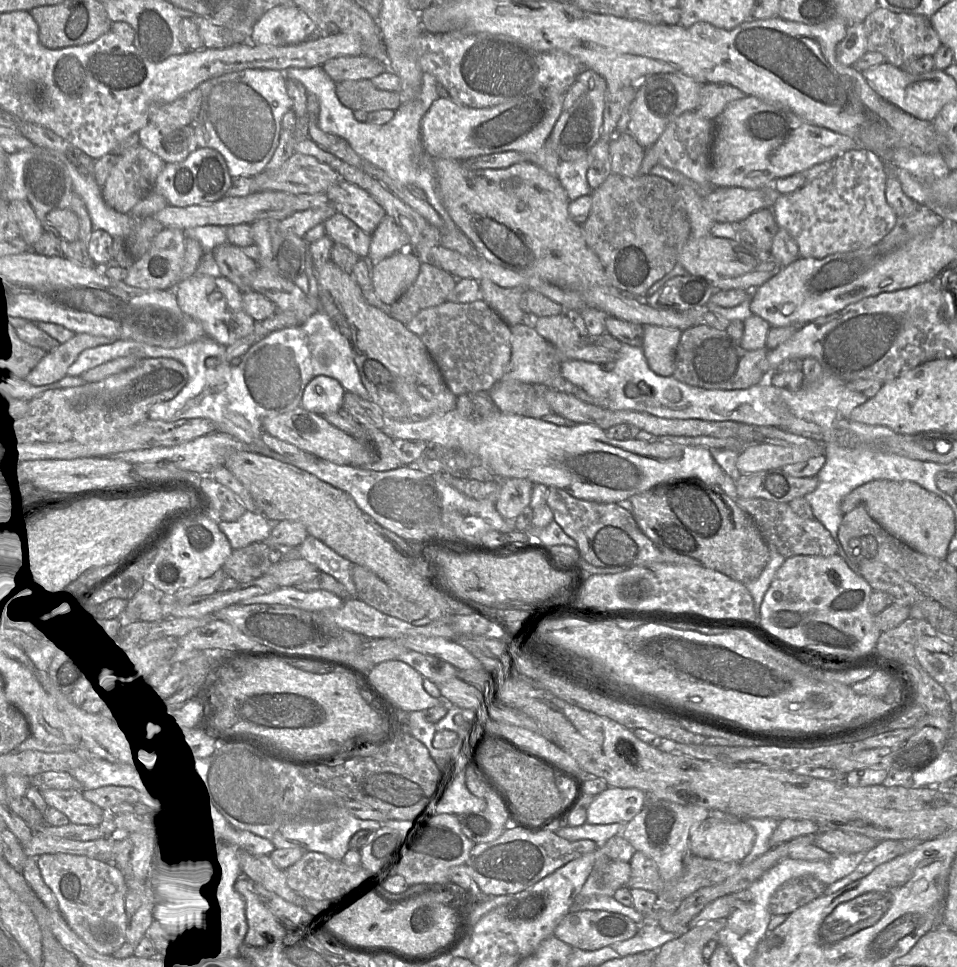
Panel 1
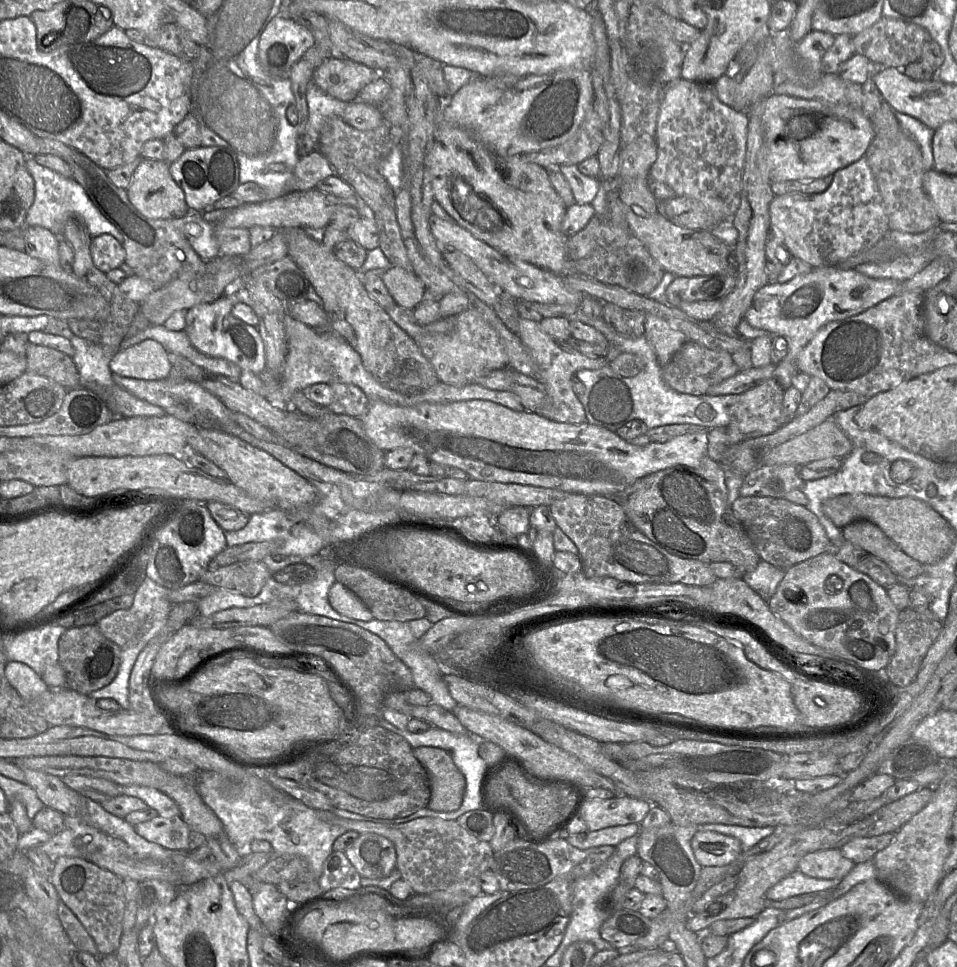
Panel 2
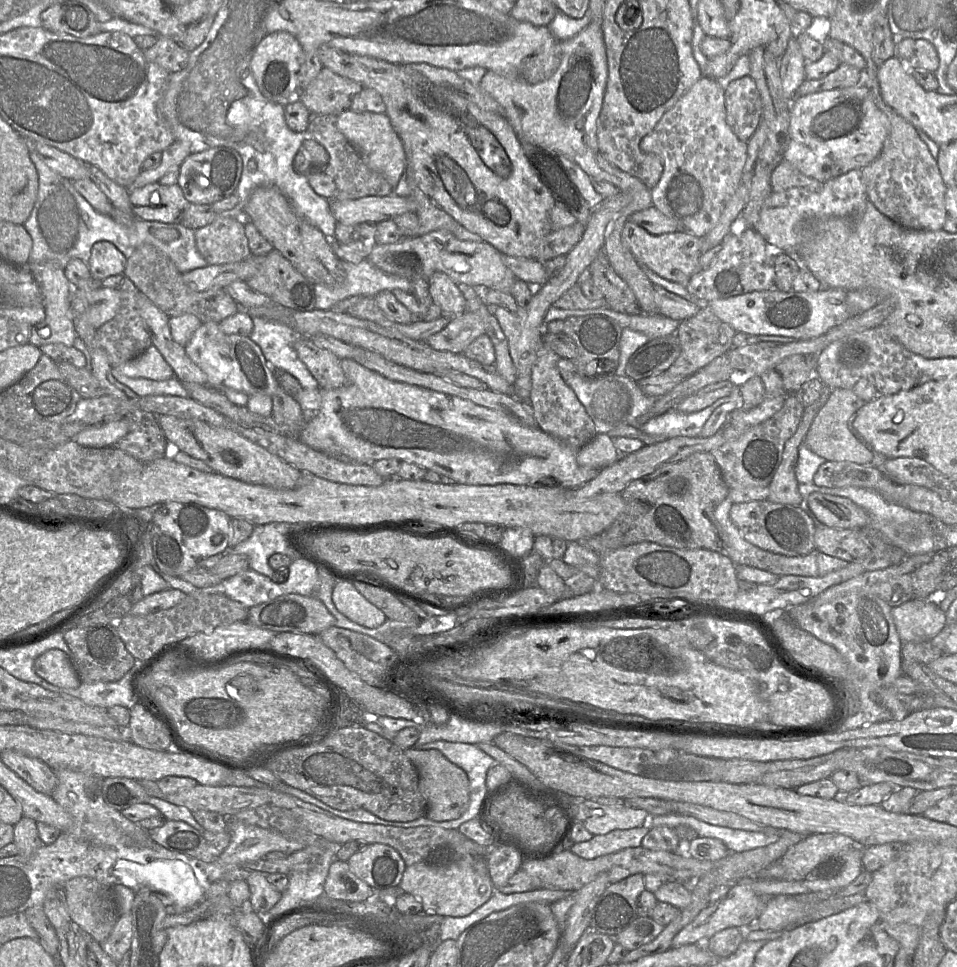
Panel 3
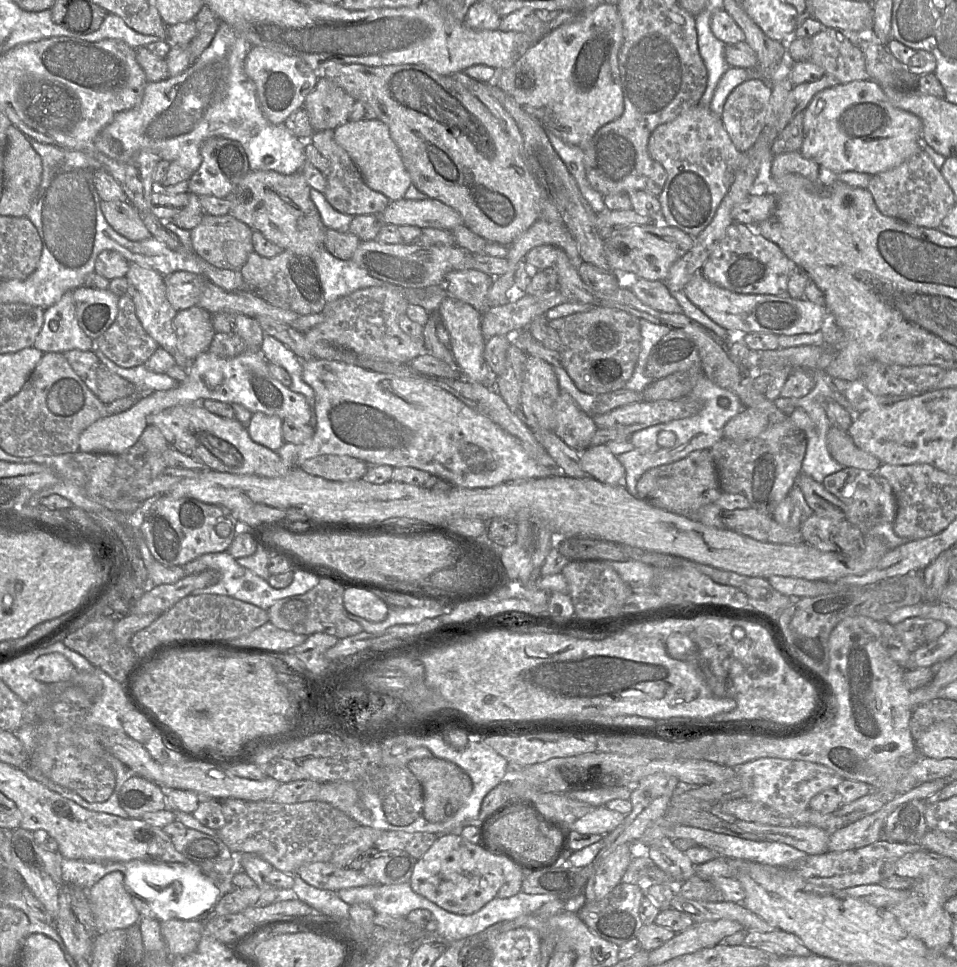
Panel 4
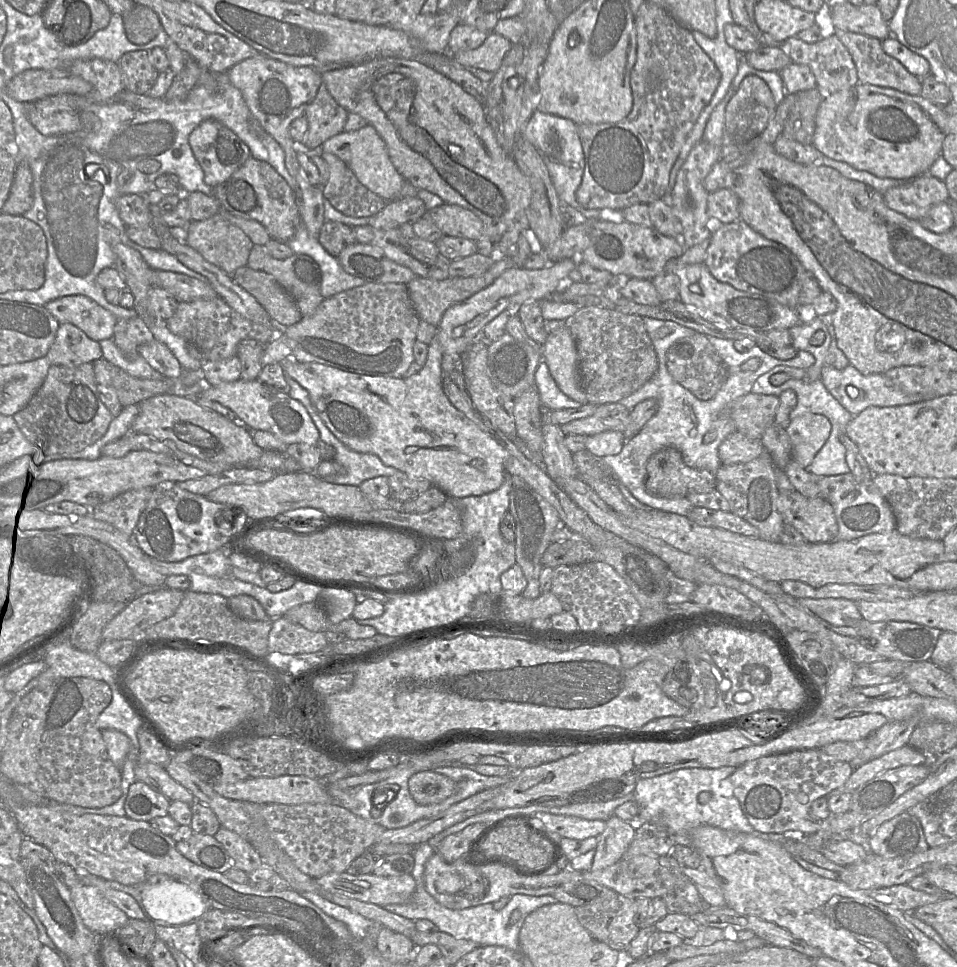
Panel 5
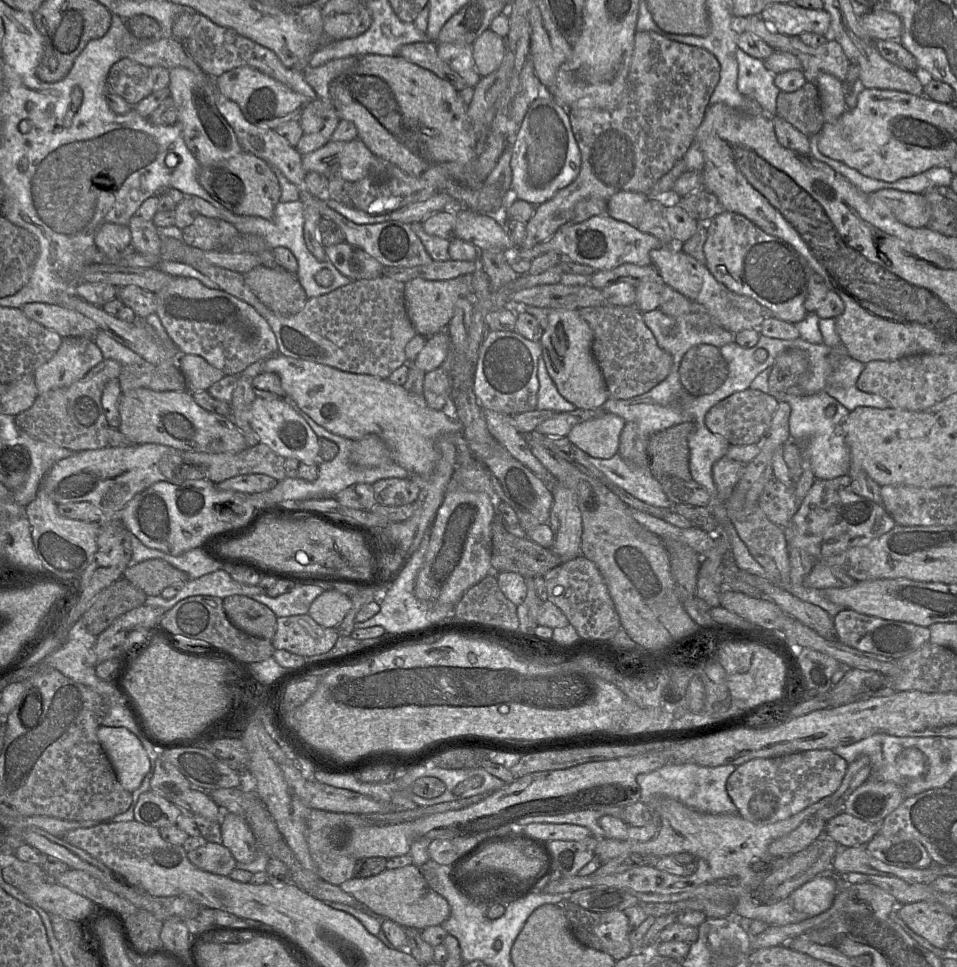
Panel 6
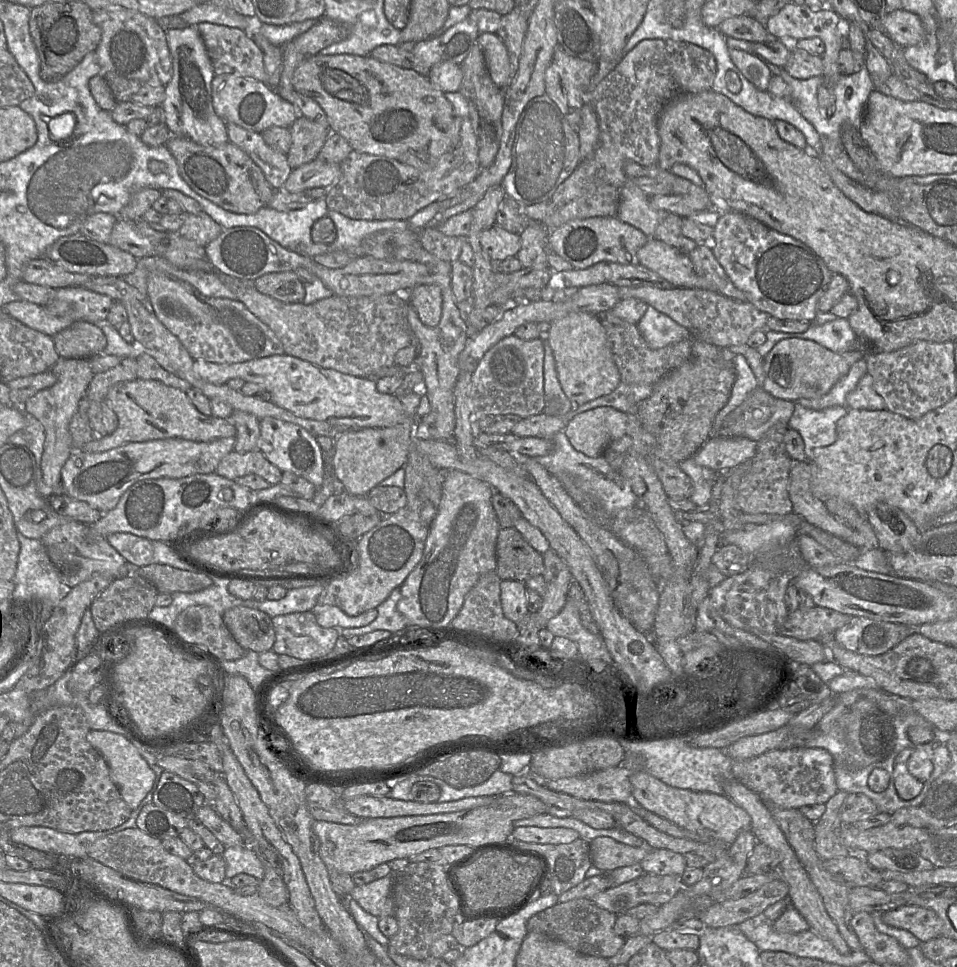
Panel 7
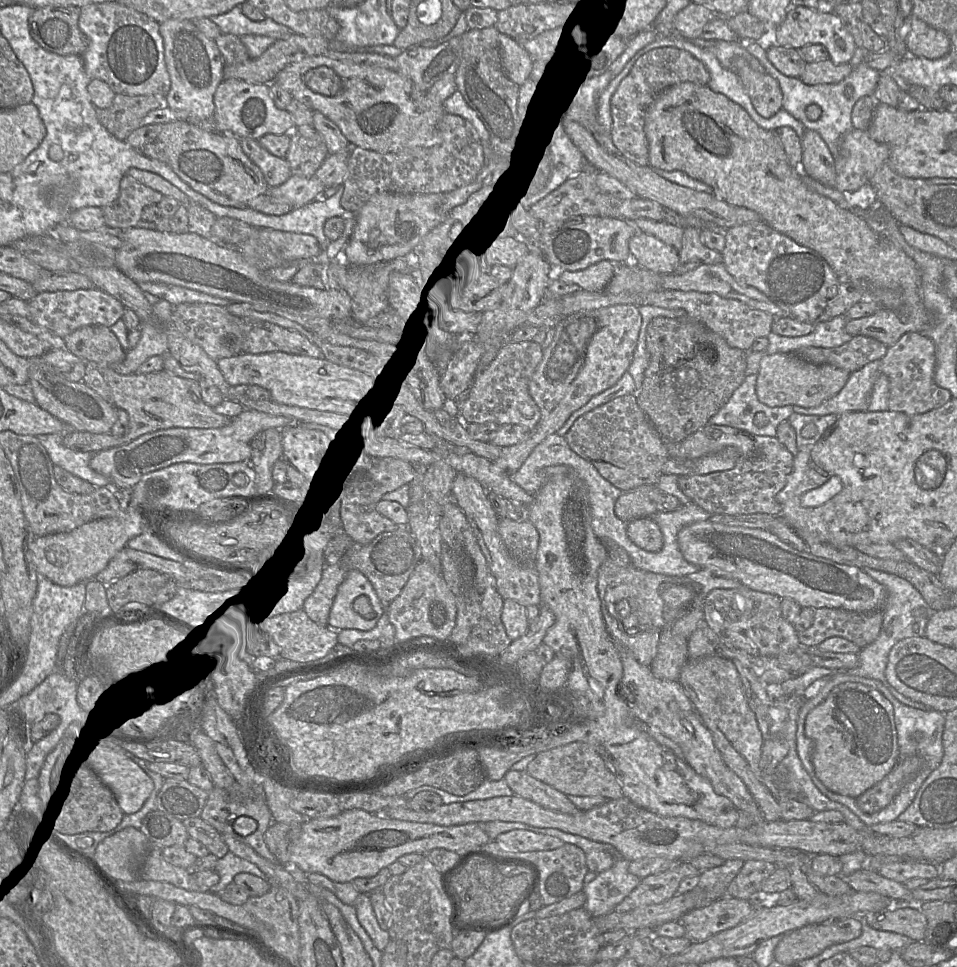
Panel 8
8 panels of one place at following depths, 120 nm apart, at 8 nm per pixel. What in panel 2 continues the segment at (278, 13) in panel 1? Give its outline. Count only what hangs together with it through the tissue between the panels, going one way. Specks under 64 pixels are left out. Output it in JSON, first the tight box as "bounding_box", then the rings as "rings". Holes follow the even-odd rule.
{"bounding_box":[258,15,314,78],"rings":[[[277,15],[260,36],[258,60],[269,76],[290,78],[293,67],[314,45],[314,37],[305,26]]]}

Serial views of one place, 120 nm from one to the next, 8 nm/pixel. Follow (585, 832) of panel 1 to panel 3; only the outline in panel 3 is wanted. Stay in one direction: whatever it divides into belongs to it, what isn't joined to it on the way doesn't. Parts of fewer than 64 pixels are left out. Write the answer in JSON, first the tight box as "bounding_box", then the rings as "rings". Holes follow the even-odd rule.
{"bounding_box":[571,824,649,859],"rings":[[[649,824],[632,829],[613,830],[604,835],[593,836],[586,842],[573,843],[571,851],[583,859],[595,859],[625,848],[641,846],[648,831]]]}

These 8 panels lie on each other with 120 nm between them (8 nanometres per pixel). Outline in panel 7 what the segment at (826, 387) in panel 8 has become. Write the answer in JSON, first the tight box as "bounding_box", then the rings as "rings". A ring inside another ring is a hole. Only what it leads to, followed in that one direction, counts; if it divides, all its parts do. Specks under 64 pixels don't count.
{"bounding_box":[763,339,863,402],"rings":[[[785,339],[778,342],[764,358],[763,388],[775,398],[793,402],[802,398],[820,398],[863,357],[861,351],[835,353],[811,340]]]}

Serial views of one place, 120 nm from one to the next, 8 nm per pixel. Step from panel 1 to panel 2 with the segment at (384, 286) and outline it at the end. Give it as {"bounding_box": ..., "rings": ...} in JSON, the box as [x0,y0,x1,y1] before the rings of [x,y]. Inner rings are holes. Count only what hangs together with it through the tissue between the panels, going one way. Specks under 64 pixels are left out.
{"bounding_box":[381,266,425,310],"rings":[[[390,266],[381,279],[398,306],[414,310],[422,303],[425,285],[414,272]]]}

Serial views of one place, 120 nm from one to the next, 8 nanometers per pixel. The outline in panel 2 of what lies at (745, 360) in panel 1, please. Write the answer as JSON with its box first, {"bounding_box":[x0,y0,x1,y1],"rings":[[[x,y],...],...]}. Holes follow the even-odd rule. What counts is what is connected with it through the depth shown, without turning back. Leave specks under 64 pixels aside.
{"bounding_box":[662,341,739,395],"rings":[[[685,341],[680,349],[662,368],[664,382],[676,392],[689,395],[705,395],[708,389],[739,371],[730,353],[709,349],[693,341]]]}

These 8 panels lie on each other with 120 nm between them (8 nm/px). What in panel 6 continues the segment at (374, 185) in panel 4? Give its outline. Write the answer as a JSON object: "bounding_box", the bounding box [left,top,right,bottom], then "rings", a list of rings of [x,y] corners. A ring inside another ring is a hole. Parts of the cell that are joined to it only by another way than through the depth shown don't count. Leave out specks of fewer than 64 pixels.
{"bounding_box":[302,138,375,182],"rings":[[[359,138],[348,142],[330,140],[318,150],[304,155],[302,165],[307,174],[316,172],[328,180],[340,178],[355,182],[365,175],[375,158]]]}

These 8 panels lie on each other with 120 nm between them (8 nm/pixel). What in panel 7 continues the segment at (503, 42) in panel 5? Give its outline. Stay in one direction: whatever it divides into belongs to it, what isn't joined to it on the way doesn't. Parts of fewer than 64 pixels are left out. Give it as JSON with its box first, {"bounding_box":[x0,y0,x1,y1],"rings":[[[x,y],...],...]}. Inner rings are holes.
{"bounding_box":[477,33,512,89],"rings":[[[480,33],[477,43],[484,54],[494,84],[505,89],[512,82],[512,68],[506,46],[496,33]]]}

